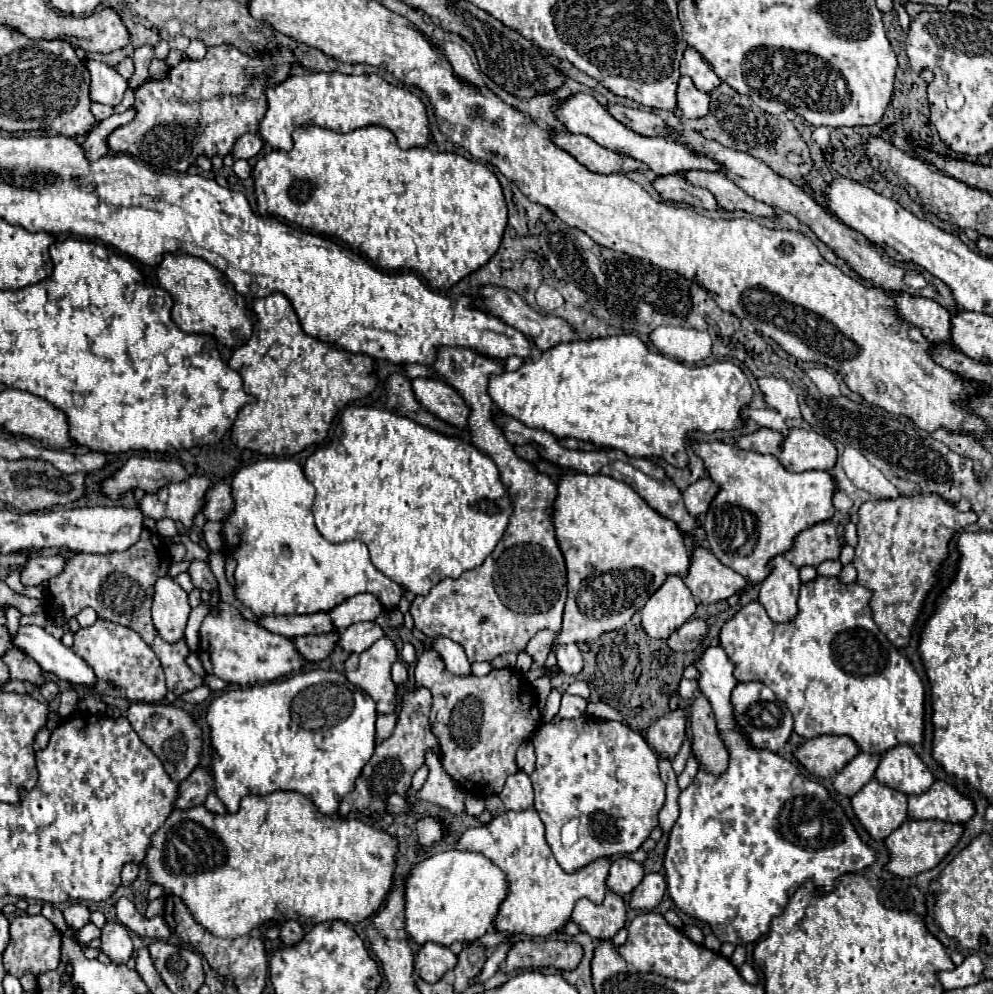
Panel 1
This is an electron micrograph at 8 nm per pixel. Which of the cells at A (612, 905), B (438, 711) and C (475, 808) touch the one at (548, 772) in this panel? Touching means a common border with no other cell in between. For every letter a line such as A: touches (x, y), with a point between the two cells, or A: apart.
A: apart
B: touches (536, 730)
C: apart

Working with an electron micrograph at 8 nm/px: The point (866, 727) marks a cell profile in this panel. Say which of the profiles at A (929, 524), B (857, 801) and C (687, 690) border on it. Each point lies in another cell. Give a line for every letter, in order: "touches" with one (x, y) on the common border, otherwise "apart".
A: touches (874, 619)
B: apart
C: apart

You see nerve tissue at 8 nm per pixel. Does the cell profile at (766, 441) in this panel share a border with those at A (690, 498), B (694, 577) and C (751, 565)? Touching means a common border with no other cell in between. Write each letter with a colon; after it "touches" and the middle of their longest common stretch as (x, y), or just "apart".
A: apart
B: apart
C: touches (752, 450)

